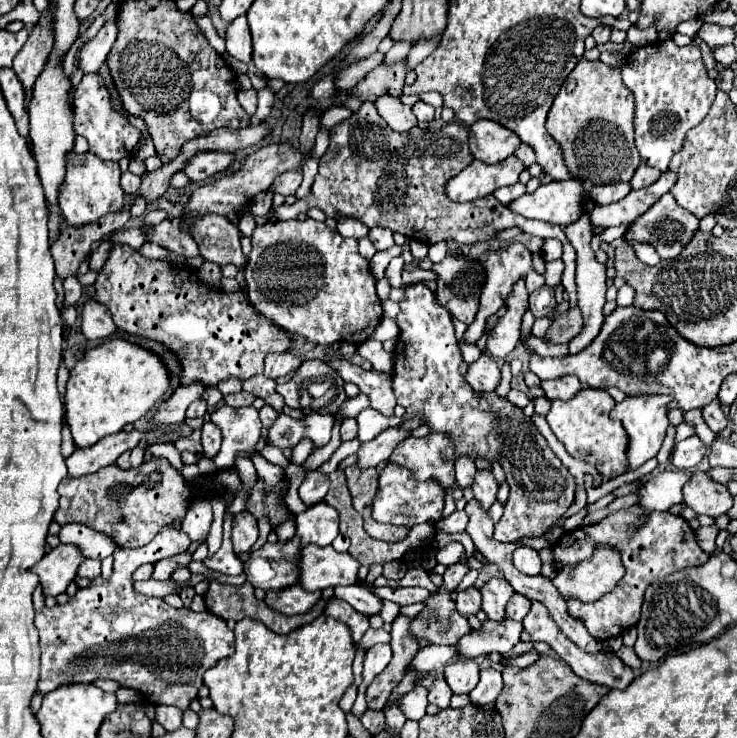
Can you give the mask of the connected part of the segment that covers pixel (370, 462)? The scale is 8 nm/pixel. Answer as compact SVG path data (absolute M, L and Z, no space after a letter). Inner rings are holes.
M395 426L395 428L383 430L371 442L361 444L361 448L359 448L359 466L361 468L371 468L371 466L379 466L383 460L389 460L393 448L399 442L403 442L409 434L411 434L411 430Z

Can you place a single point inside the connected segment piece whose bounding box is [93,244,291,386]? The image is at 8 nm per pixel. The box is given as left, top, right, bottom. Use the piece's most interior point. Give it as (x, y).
(148, 298)

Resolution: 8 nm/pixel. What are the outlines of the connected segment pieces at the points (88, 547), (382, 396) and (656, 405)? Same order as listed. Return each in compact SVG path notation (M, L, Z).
M83 524L61 526L59 540L69 542L69 544L75 542L75 546L79 546L79 550L87 558L97 558L97 560L103 560L105 556L112 555L117 547L111 538L101 534L101 532L95 532L95 530L87 528Z
M333 354L325 356L325 364L329 364L343 380L357 384L359 390L371 398L371 408L375 408L377 412L381 412L385 416L393 416L397 402L391 392L389 376L381 376L381 372L375 372L373 368L363 370L361 366L355 366L349 360L337 358Z
M645 394L645 396L627 396L623 402L615 404L615 408L611 410L611 418L617 418L623 422L627 434L629 434L629 468L637 468L641 466L645 460L655 458L655 454L659 452L669 420L667 420L667 404L669 404L671 396L669 394Z

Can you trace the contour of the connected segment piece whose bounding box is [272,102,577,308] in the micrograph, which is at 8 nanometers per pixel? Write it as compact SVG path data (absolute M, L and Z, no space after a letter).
M363 102L357 112L331 128L329 148L319 160L319 172L313 180L311 192L291 206L283 204L272 207L272 211L277 219L289 220L297 218L298 214L305 213L309 208L321 208L329 218L347 214L361 220L369 228L385 226L421 242L491 242L501 230L519 226L527 234L557 238L563 244L565 272L561 284L569 294L570 308L576 307L575 250L567 242L561 226L527 220L499 204L495 196L481 198L477 206L477 202L455 202L445 194L447 180L457 176L463 166L473 162L467 138L469 130L461 122L431 126L427 130L411 128L409 132L399 134L385 124L371 102Z

